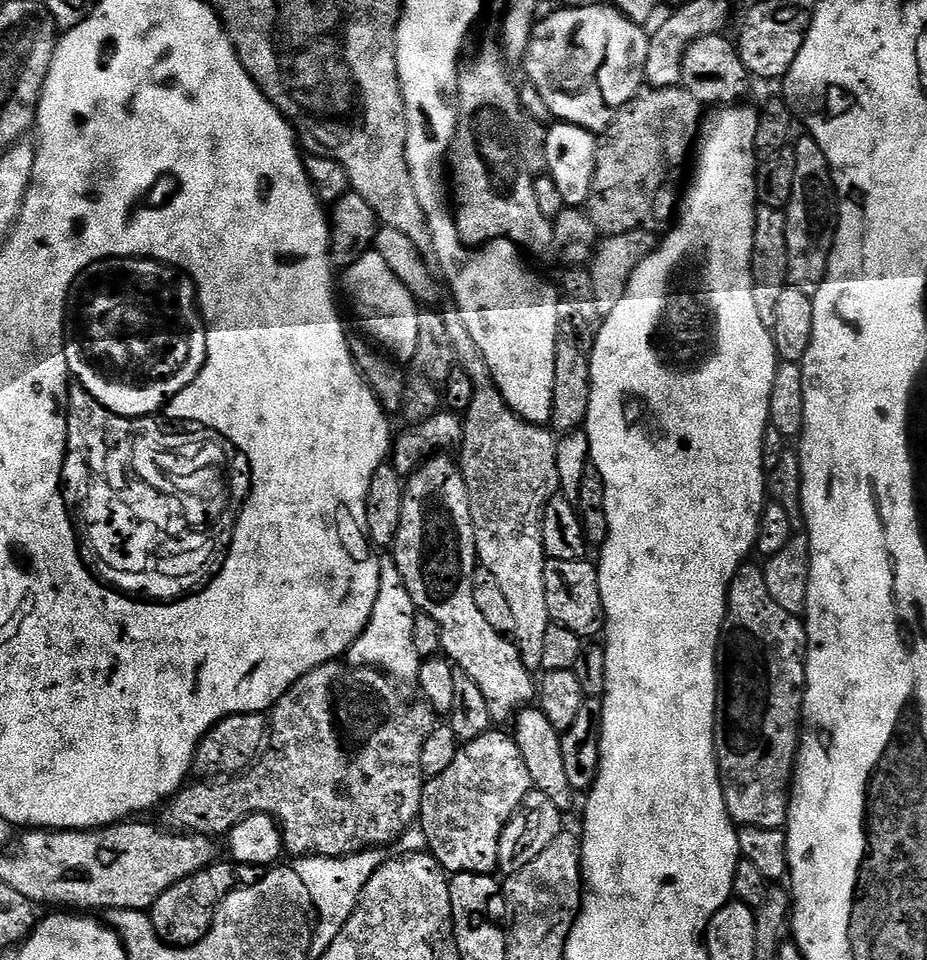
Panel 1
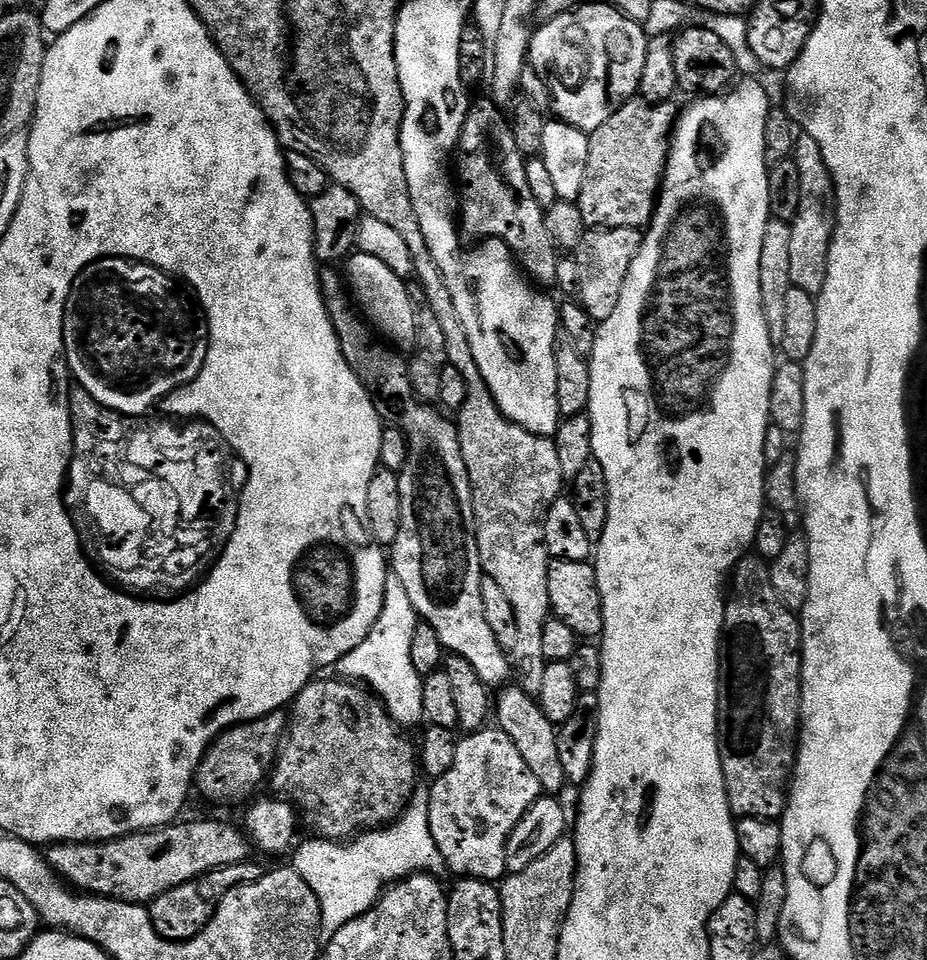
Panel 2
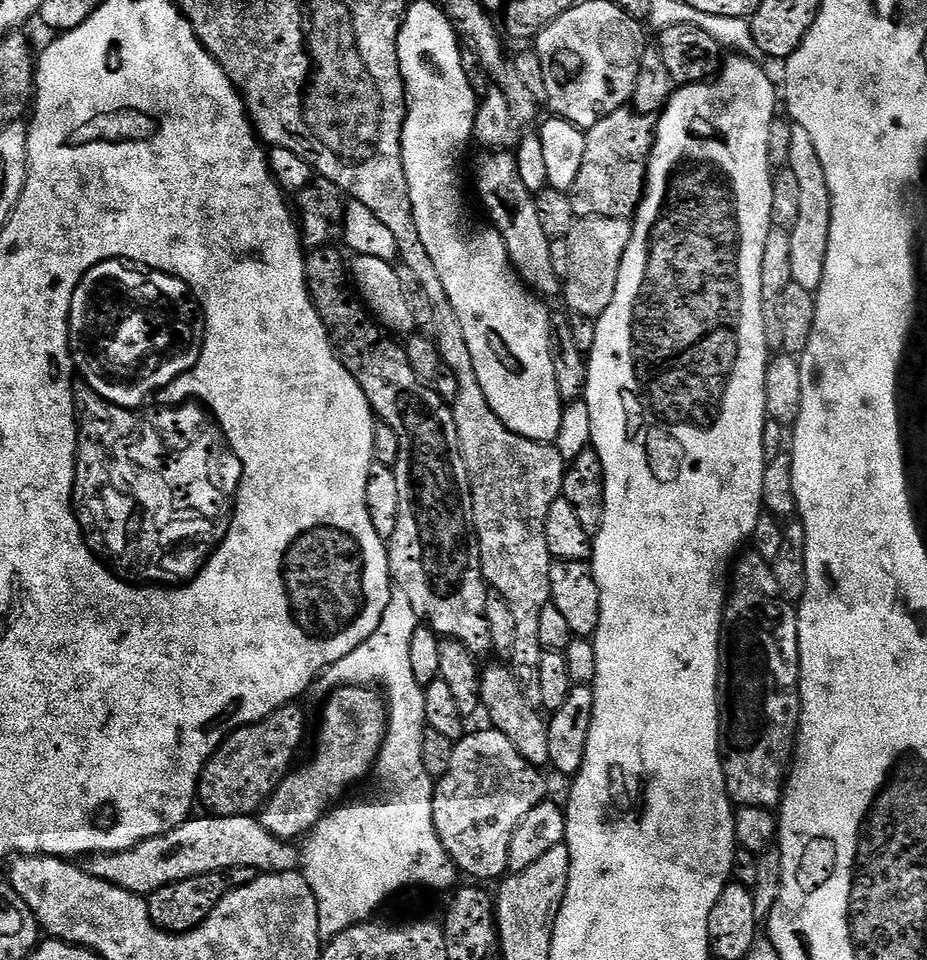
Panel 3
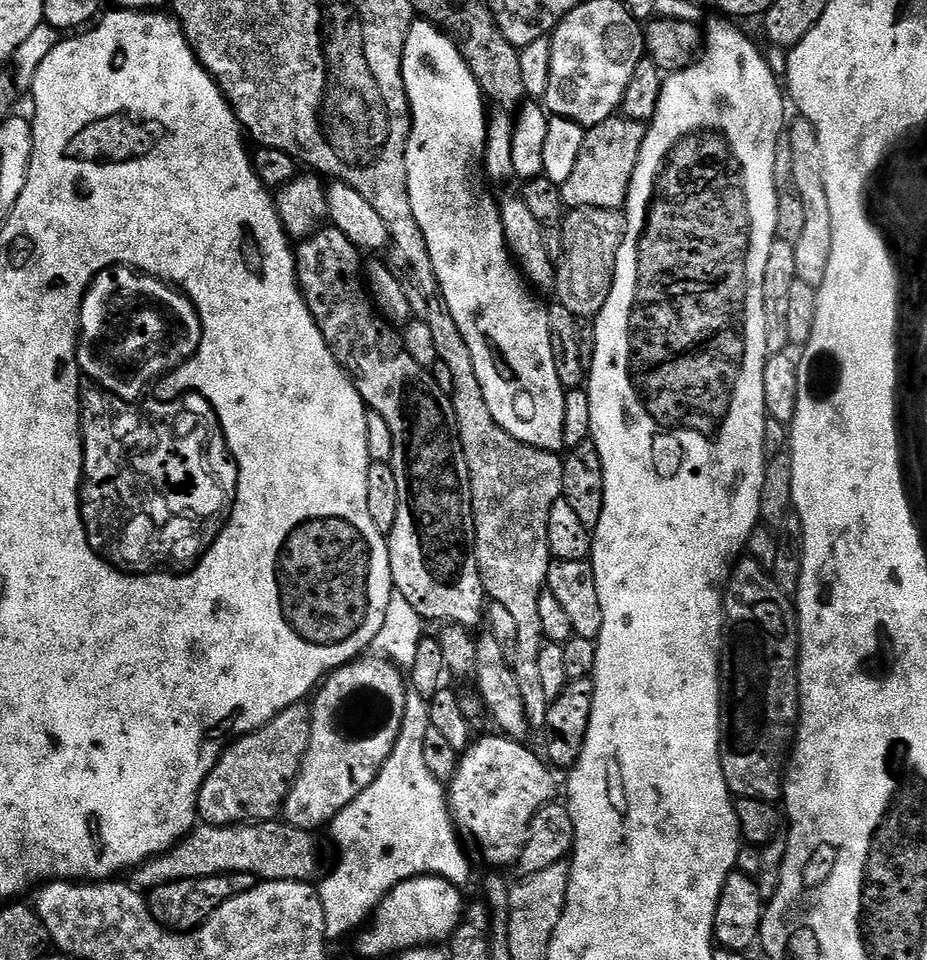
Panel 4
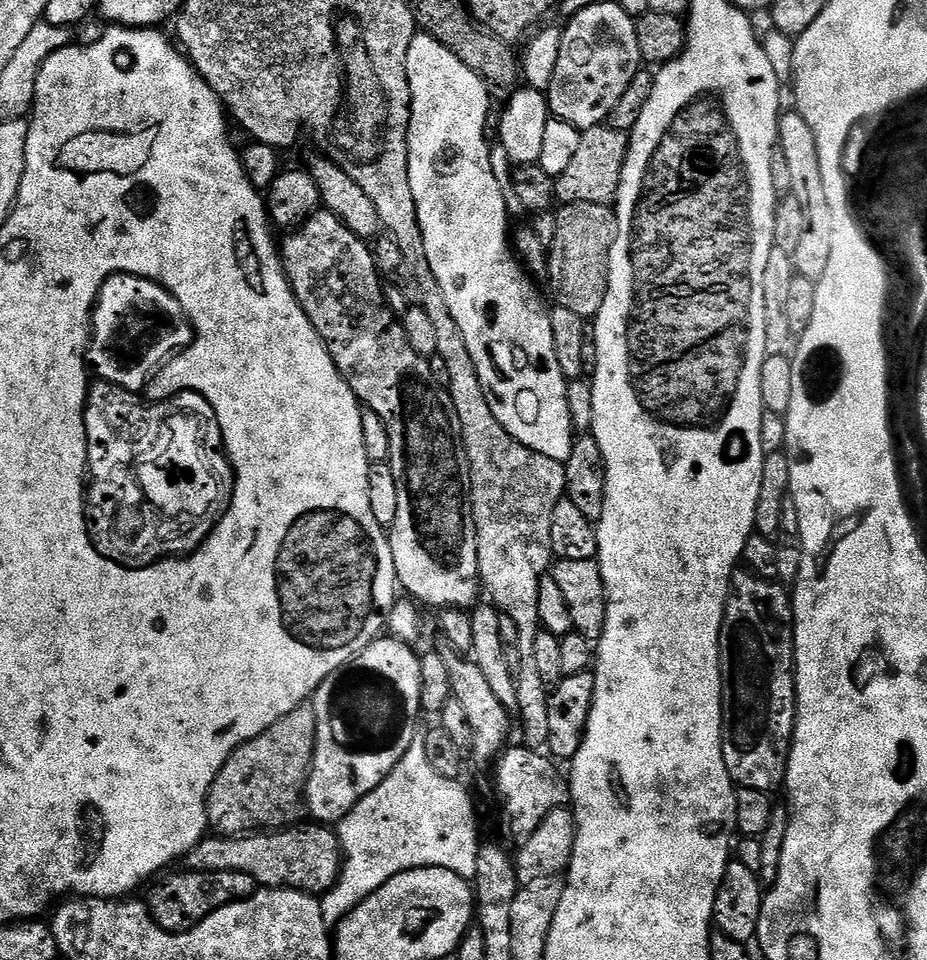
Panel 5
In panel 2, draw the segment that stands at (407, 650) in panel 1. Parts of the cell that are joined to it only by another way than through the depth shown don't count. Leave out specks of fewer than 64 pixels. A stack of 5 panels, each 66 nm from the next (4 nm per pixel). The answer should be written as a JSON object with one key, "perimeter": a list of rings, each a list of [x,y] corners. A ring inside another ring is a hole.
{"perimeter":[[[390,572],[386,580],[386,594],[383,595],[382,613],[372,627],[370,634],[351,652],[344,655],[336,665],[337,675],[352,682],[367,684],[375,695],[384,702],[384,707],[397,726],[421,723],[422,686],[424,679],[411,661],[411,639],[420,623],[410,596],[398,576]]]}

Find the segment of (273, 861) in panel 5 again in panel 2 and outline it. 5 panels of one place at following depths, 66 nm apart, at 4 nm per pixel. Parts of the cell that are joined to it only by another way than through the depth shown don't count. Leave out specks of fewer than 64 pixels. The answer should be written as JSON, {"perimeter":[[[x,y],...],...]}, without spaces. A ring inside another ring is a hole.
{"perimeter":[[[220,820],[180,823],[173,822],[167,828],[153,828],[147,832],[132,832],[117,840],[53,844],[47,849],[46,859],[56,875],[73,889],[142,905],[147,905],[158,894],[166,894],[166,890],[174,886],[182,886],[182,882],[249,859],[250,841],[237,825],[236,829]]]}

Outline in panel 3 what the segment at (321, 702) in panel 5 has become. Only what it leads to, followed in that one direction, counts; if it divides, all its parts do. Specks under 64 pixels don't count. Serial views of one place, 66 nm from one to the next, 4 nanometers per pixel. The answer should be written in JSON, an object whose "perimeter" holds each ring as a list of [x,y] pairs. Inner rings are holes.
{"perimeter":[[[341,687],[325,700],[328,701],[324,704],[324,721],[320,724],[320,737],[316,740],[312,761],[285,776],[258,813],[261,826],[280,840],[292,842],[297,839],[295,836],[303,837],[311,832],[321,816],[341,799],[344,788],[358,783],[367,772],[373,771],[384,746],[388,705],[375,687]]]}

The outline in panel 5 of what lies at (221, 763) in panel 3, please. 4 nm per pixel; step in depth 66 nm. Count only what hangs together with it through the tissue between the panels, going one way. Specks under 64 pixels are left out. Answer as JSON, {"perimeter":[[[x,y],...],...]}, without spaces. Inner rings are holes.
{"perimeter":[[[310,702],[299,704],[286,718],[278,718],[270,730],[258,734],[241,748],[236,748],[234,754],[222,766],[218,778],[214,778],[212,789],[208,792],[206,811],[208,827],[213,833],[222,836],[242,836],[255,833],[257,830],[279,830],[295,825],[302,816],[304,803],[304,787],[308,781],[308,772],[312,769],[314,746],[316,745],[316,715]]]}

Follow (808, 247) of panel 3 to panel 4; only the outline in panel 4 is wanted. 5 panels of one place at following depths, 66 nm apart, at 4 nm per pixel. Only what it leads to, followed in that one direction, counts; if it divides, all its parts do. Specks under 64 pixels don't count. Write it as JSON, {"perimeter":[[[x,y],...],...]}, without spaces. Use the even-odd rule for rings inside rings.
{"perimeter":[[[803,118],[787,129],[790,138],[790,151],[794,153],[791,183],[794,190],[802,198],[802,206],[806,206],[806,226],[802,226],[802,236],[794,241],[794,266],[796,278],[806,282],[810,287],[819,289],[822,278],[826,278],[826,266],[830,262],[830,246],[832,231],[830,230],[830,202],[826,198],[826,182],[822,182],[822,150],[818,147],[818,134],[814,134],[814,126]]]}

